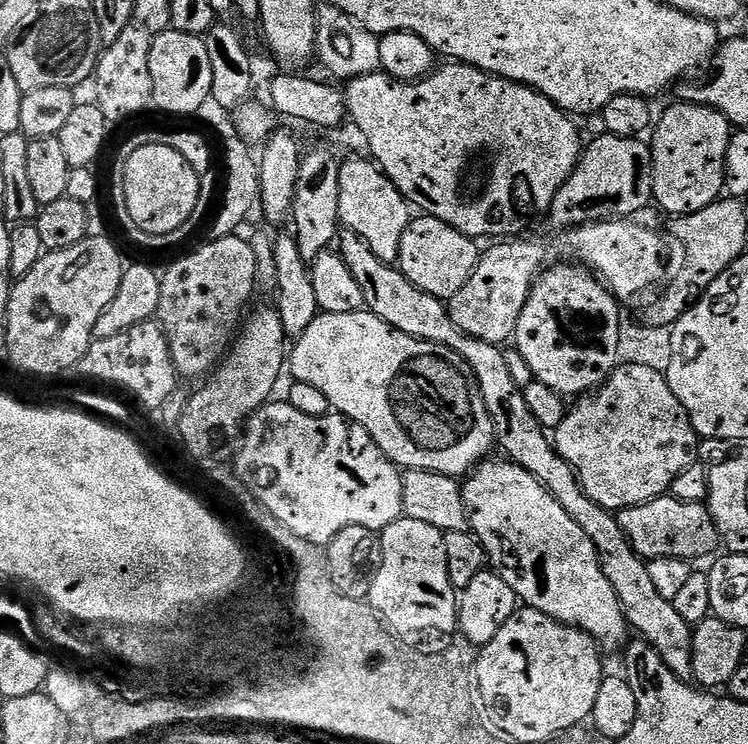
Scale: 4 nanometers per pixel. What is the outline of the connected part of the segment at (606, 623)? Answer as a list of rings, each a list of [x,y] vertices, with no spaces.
[[[485,459],[479,467],[469,472],[460,489],[469,529],[482,542],[487,563],[504,579],[506,586],[514,590],[521,605],[588,633],[601,649],[619,649],[625,643],[624,635],[629,635],[630,629],[620,608],[618,594],[614,594],[614,586],[610,586],[606,574],[602,574],[594,542],[586,538],[582,526],[578,526],[578,522],[574,522],[574,518],[570,518],[570,514],[558,506],[555,498],[540,485],[538,478],[507,459],[492,459]]]

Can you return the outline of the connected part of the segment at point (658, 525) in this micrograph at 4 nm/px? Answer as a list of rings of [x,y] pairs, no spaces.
[[[673,494],[659,496],[637,508],[621,508],[615,513],[616,521],[622,526],[630,546],[641,558],[678,558],[697,562],[715,550],[721,538],[716,533],[716,523],[708,513],[707,503],[695,504],[692,500],[679,500]]]

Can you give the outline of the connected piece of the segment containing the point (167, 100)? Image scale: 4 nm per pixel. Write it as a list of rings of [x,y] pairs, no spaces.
[[[175,30],[159,32],[150,46],[150,78],[154,81],[152,104],[164,112],[188,116],[204,103],[207,105],[212,95],[214,70],[210,70],[210,57],[203,39]]]

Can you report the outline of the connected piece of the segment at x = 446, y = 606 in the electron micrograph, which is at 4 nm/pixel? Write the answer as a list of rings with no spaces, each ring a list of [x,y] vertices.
[[[401,516],[399,520],[395,520],[390,526],[386,526],[384,531],[379,533],[380,537],[380,567],[376,570],[376,576],[372,580],[370,586],[370,594],[367,603],[371,604],[372,609],[380,615],[381,620],[388,625],[389,629],[400,632],[428,632],[433,628],[436,632],[453,632],[458,628],[458,590],[450,582],[450,574],[446,570],[446,542],[444,541],[444,533],[439,532],[434,526],[428,525],[426,522],[418,522],[409,516]]]

